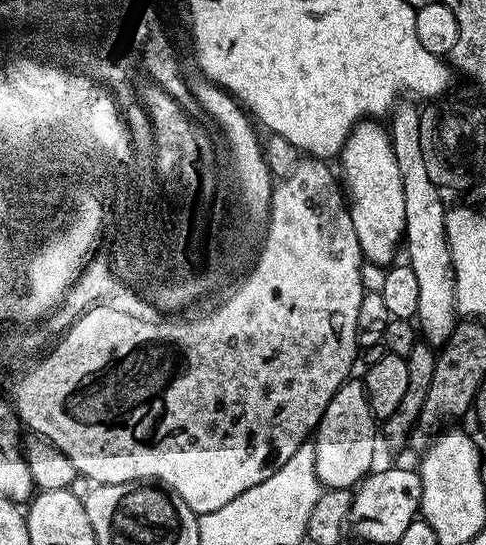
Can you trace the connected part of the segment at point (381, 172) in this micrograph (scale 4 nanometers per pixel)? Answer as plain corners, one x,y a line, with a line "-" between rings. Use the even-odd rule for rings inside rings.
361,121
353,127
338,156
338,162
344,166
343,182
350,200
354,233
358,233
360,254
369,264
388,265
395,260
392,258
395,257
396,250
400,251
402,247
406,210
402,175
389,132
376,123
379,122

